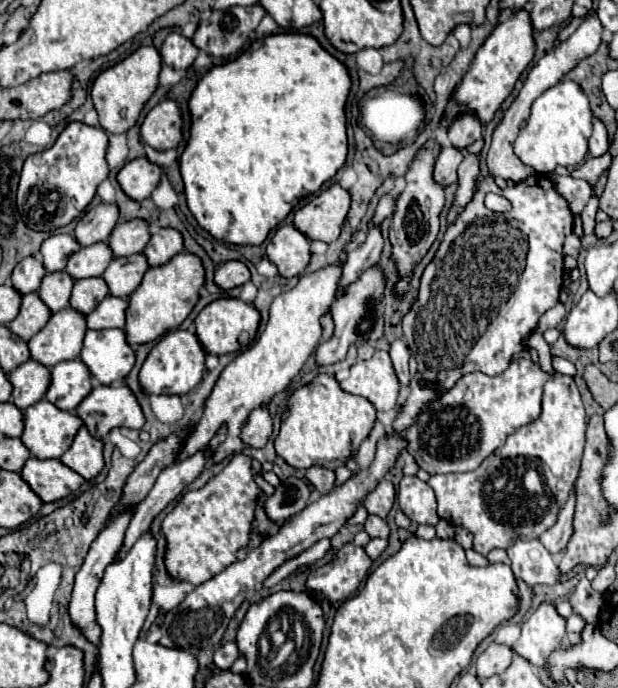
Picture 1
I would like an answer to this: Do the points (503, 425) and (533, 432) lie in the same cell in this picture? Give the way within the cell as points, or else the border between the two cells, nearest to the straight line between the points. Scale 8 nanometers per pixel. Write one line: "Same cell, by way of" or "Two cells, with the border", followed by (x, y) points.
Two cells, with the border (484, 460), (502, 447), (507, 438), (513, 435), (520, 427), (533, 423), (538, 419), (541, 415), (543, 394)

